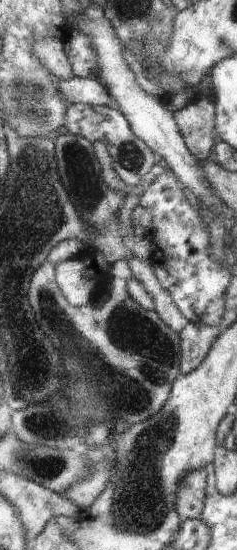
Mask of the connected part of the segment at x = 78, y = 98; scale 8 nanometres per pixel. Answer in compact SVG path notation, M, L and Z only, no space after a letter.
M98 77L57 79L56 89L59 95L71 104L87 104L90 106L109 106L117 109L117 102L110 96L107 86Z

